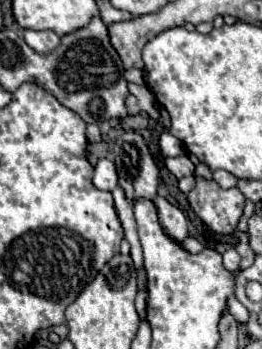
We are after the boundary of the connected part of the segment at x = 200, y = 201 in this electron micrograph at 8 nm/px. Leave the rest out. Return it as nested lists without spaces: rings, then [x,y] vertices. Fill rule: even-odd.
[[[197,178],[197,186],[187,194],[189,198],[189,204],[191,208],[195,210],[195,214],[203,220],[203,224],[207,228],[211,228],[213,232],[219,232],[219,234],[231,234],[235,228],[237,228],[237,222],[243,214],[243,204],[245,204],[245,198],[243,194],[237,190],[237,188],[229,188],[229,190],[223,190],[215,184],[215,180],[207,182],[203,178]]]

